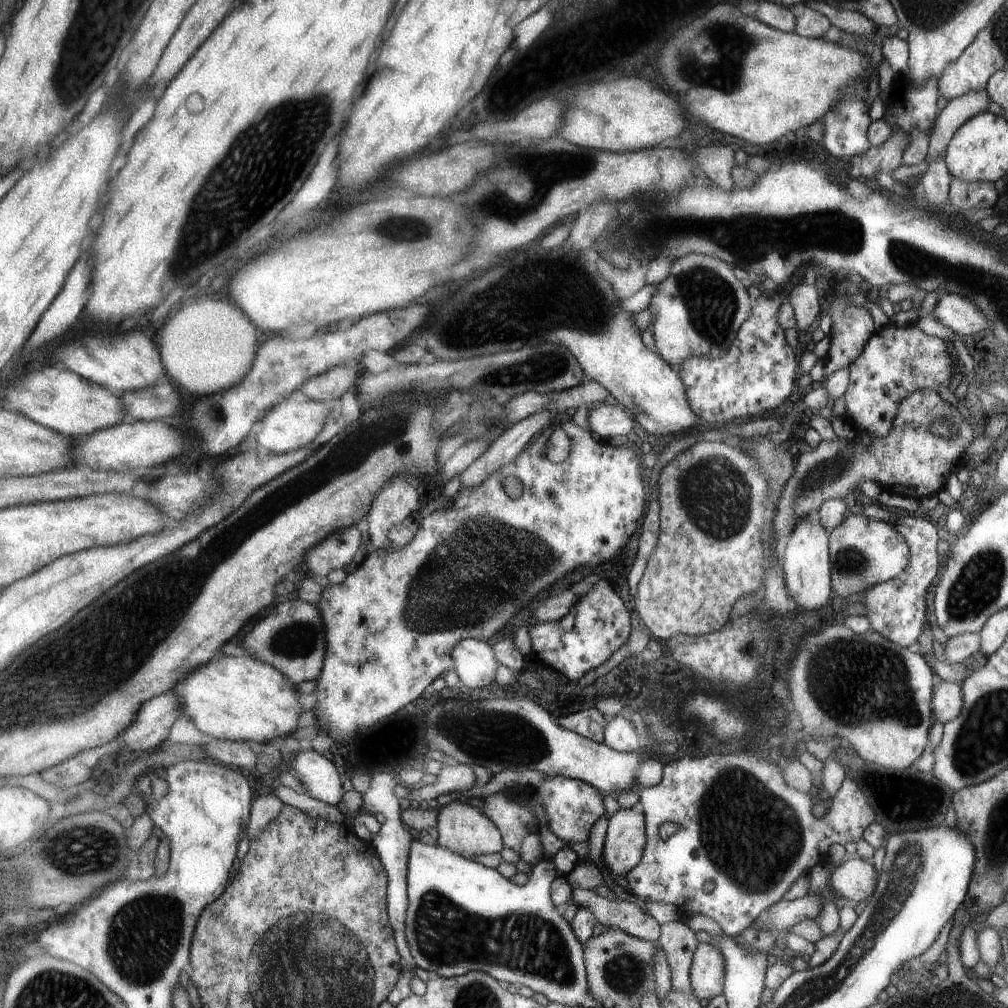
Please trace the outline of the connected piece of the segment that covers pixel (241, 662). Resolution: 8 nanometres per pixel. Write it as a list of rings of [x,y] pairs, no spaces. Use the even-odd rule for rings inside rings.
[[[246,654],[242,657],[218,656],[204,667],[189,673],[173,690],[180,698],[182,715],[189,717],[205,738],[249,741],[259,745],[273,738],[290,737],[291,740],[291,734],[299,729],[299,718],[305,712],[305,708],[295,687],[289,677],[273,665]]]

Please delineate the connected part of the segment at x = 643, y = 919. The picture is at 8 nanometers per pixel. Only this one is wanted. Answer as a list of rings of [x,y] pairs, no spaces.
[[[574,888],[570,892],[570,902],[577,909],[588,910],[596,922],[609,926],[611,929],[621,929],[624,933],[641,940],[655,942],[660,934],[660,925],[651,917],[643,914],[632,901],[613,902],[582,888]]]

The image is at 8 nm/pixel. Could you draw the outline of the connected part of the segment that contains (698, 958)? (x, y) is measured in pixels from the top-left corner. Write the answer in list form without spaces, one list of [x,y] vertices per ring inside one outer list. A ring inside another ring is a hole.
[[[698,943],[690,962],[690,987],[697,998],[712,999],[722,994],[724,958],[711,943]]]

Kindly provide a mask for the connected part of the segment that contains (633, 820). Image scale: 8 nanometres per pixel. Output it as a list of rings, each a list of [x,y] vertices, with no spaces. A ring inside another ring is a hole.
[[[634,806],[619,808],[607,819],[603,862],[613,874],[625,878],[626,872],[640,862],[645,842],[643,811]]]

